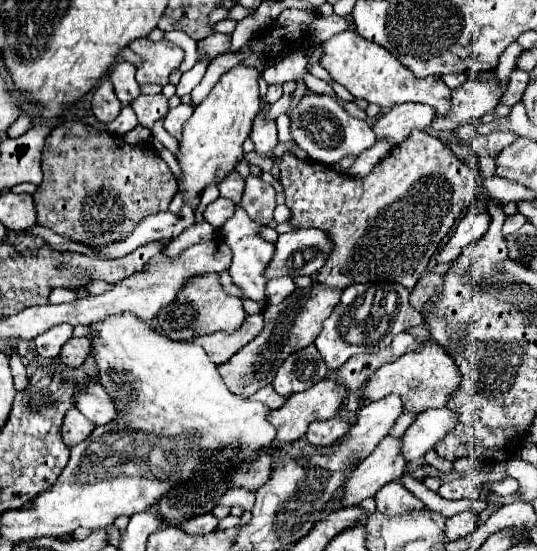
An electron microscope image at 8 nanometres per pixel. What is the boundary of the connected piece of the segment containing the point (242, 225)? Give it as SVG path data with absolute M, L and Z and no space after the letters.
M236 207L236 213L232 215L232 219L228 219L220 233L222 237L226 237L226 243L230 245L232 253L234 253L234 259L232 259L232 267L228 269L230 275L232 275L232 281L242 289L242 293L256 301L256 303L266 303L268 297L266 297L266 283L268 283L268 277L264 275L268 263L274 259L274 245L272 243L266 243L264 239L258 237L258 225L254 225L254 221L250 221L250 217L246 217L246 211L242 207Z

